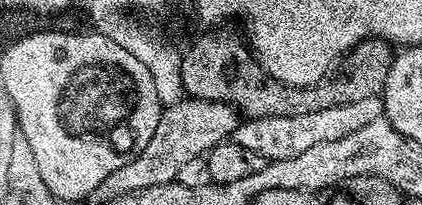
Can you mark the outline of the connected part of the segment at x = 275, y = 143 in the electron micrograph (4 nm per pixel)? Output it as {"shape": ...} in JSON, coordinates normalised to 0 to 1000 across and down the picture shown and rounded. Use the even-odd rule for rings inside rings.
{"shape":[[[893,463],[858,478],[846,498],[770,522],[768,537],[739,541],[732,556],[607,566],[576,580],[555,629],[550,683],[552,698],[600,732],[604,751],[616,751],[633,785],[697,771],[713,737],[744,712],[749,693],[787,693],[834,654],[841,634],[853,634],[874,595],[898,580],[905,541],[905,488]]]}

